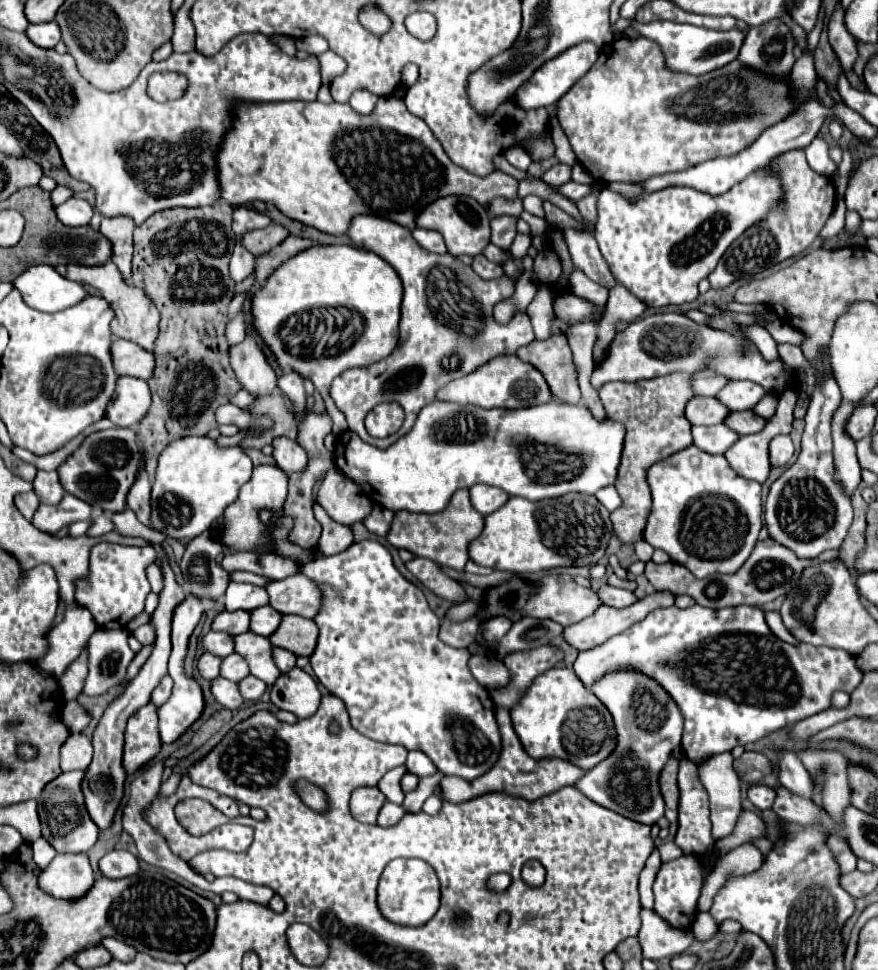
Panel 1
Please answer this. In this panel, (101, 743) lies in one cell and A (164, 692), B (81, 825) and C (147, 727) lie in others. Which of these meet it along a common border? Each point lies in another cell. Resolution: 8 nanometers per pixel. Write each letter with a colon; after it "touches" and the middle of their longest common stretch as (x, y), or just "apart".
A: touches (155, 687)
B: touches (85, 803)
C: touches (124, 736)

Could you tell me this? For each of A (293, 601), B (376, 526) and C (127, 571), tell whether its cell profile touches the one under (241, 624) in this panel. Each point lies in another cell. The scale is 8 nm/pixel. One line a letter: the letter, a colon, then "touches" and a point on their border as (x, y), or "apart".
A: apart
B: apart
C: apart

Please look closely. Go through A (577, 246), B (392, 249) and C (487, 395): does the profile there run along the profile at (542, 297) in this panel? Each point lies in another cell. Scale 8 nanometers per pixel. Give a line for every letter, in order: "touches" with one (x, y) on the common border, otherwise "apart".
A: apart
B: touches (531, 325)
C: apart

